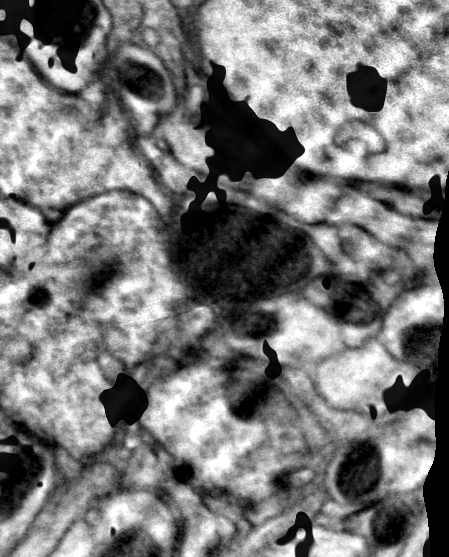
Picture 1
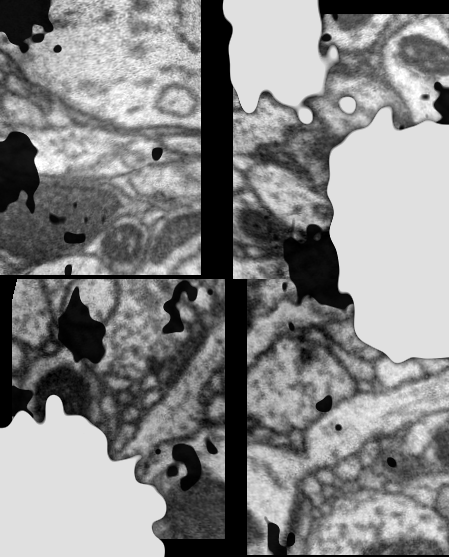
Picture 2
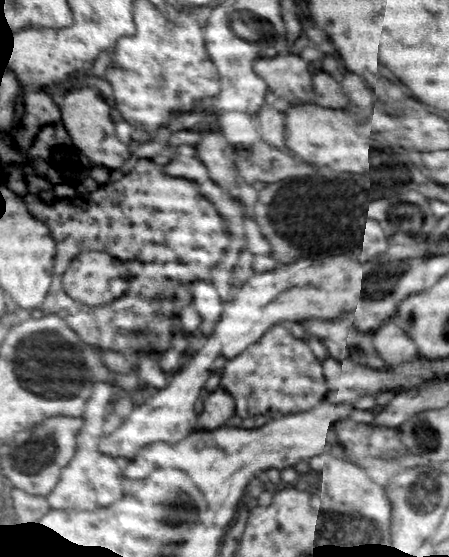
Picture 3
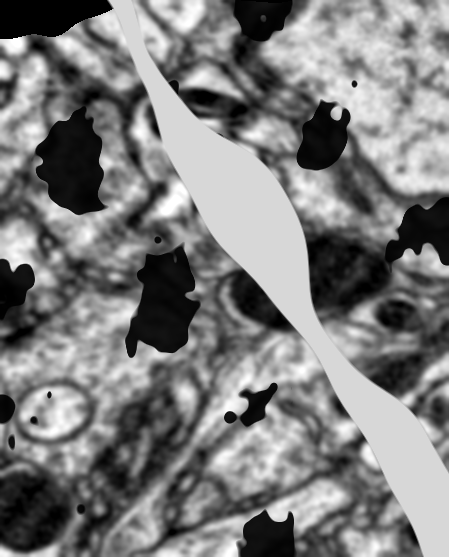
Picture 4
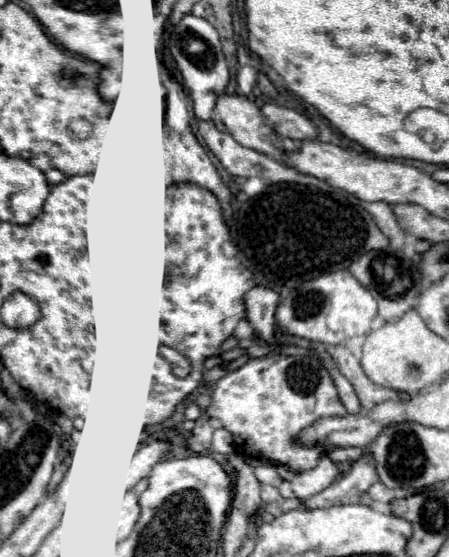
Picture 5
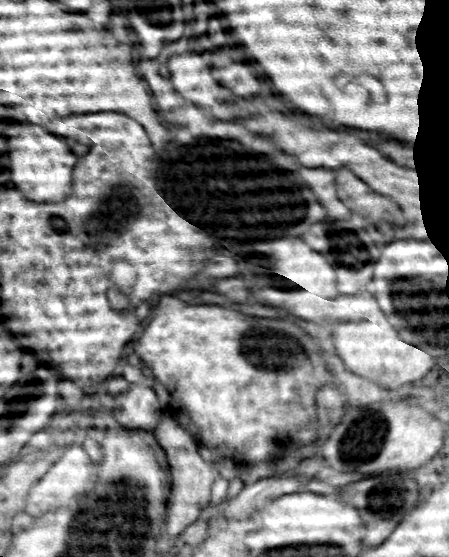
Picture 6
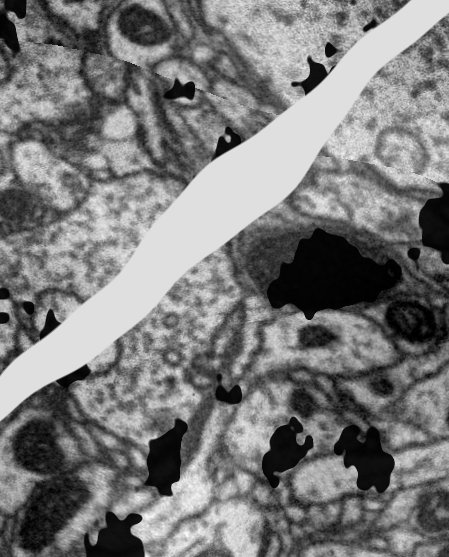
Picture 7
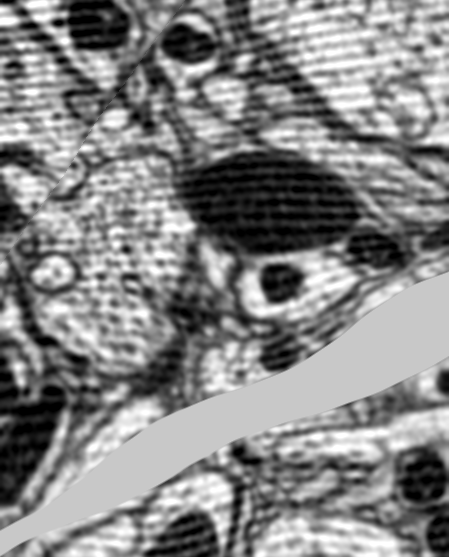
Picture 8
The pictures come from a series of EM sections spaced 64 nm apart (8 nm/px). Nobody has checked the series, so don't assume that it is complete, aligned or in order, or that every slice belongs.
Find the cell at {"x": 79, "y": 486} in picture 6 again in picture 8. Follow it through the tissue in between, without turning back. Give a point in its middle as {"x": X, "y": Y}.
{"x": 115, "y": 540}

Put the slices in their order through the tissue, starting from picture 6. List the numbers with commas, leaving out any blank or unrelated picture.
6, 1, 5, 8, 7, 2, 3, 4

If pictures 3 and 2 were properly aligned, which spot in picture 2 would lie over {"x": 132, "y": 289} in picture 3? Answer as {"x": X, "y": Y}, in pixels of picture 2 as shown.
{"x": 124, "y": 298}

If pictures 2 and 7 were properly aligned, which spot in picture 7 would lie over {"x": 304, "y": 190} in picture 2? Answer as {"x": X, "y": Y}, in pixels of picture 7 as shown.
{"x": 55, "y": 159}

